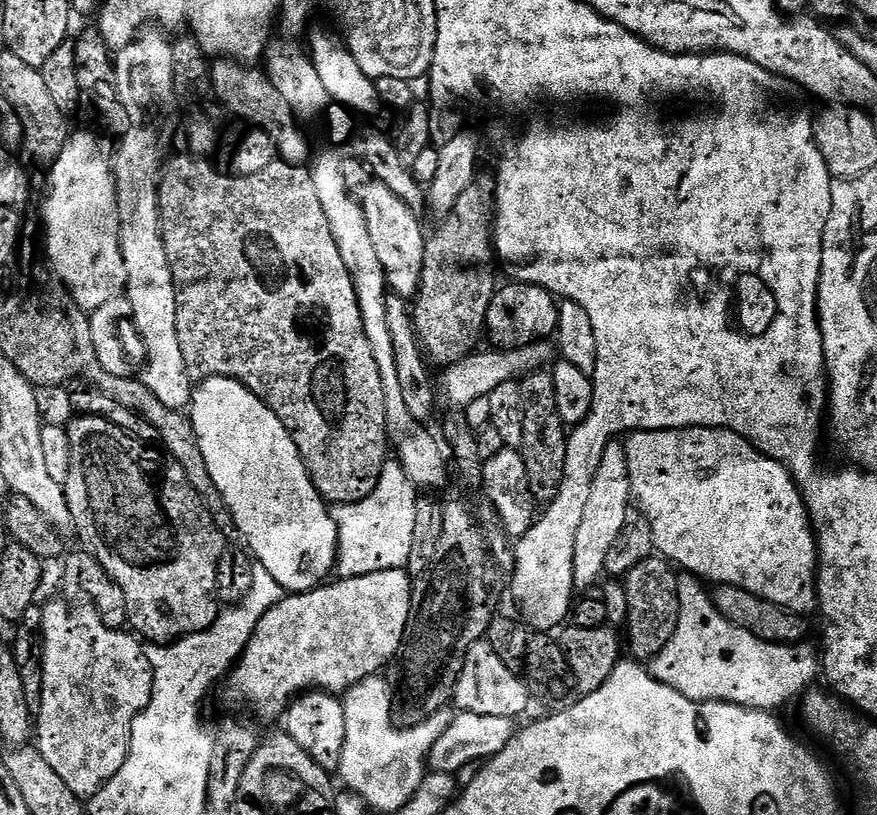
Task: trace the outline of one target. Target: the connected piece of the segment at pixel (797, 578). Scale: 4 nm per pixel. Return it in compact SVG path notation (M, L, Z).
M667 428L661 432L634 432L627 437L626 443L624 444L624 453L628 459L628 477L630 478L630 486L632 487L632 496L640 503L640 508L644 511L646 521L646 527L652 534L652 547L657 553L661 552L668 560L673 560L680 568L685 568L688 572L693 572L696 576L701 576L704 580L713 580L713 585L719 586L721 584L729 584L735 588L741 588L746 590L750 594L754 594L758 599L765 600L770 604L779 604L781 606L792 606L792 603L803 594L804 591L809 591L810 585L814 580L814 571L816 565L816 537L809 526L804 507L803 501L799 495L799 489L796 487L796 481L792 479L791 473L788 471L785 465L781 464L778 460L771 460L769 456L763 456L755 446L750 443L749 440L744 440L736 432L728 432L724 428Z

